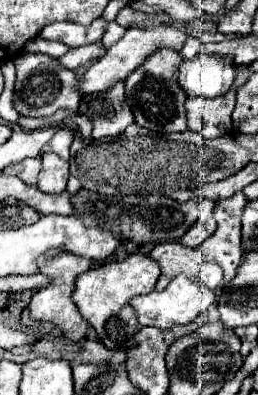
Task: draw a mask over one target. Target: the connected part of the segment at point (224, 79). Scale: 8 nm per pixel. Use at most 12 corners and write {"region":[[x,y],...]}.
{"region":[[200,52],[180,64],[188,96],[220,98],[232,90],[232,56]]}

